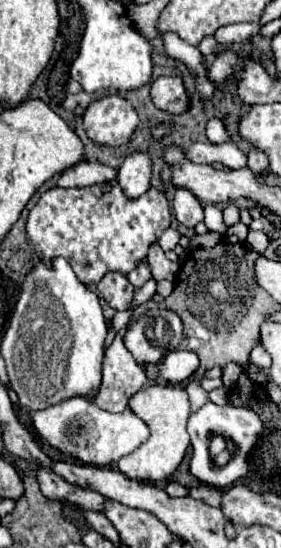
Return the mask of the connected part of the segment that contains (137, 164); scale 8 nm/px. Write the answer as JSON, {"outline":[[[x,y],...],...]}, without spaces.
{"outline":[[[133,153],[125,159],[119,169],[119,187],[123,187],[123,195],[129,199],[137,199],[149,189],[151,179],[151,159],[143,153]]]}

